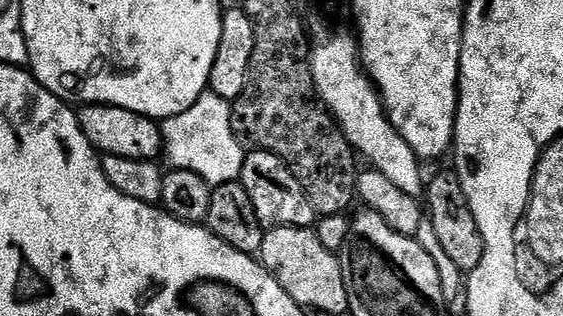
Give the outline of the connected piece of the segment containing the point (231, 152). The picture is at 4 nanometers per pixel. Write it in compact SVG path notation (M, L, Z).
M212 92L201 94L199 100L187 108L187 112L179 112L179 116L164 119L160 128L163 154L169 157L170 167L195 172L212 187L240 179L247 150L233 131L230 99L220 98Z

